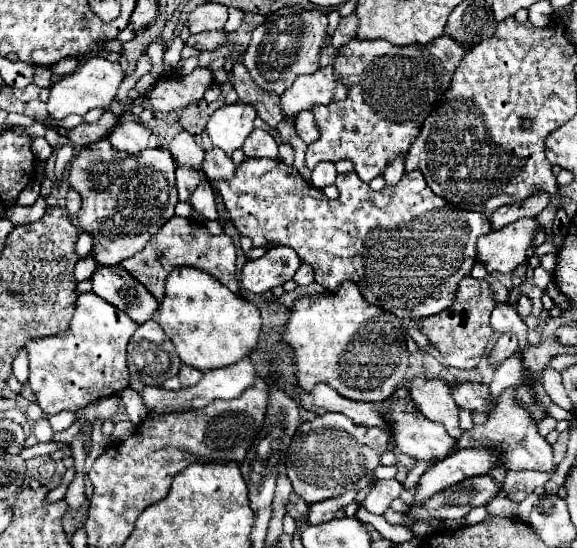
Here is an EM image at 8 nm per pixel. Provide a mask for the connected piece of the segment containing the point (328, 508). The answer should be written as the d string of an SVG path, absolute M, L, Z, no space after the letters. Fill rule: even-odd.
M351 490L351 492L345 492L337 498L329 498L329 500L321 500L321 502L315 502L311 504L311 510L309 510L309 524L321 524L321 522L327 522L331 518L335 518L335 512L339 508L345 508L353 496L357 496L357 490Z

